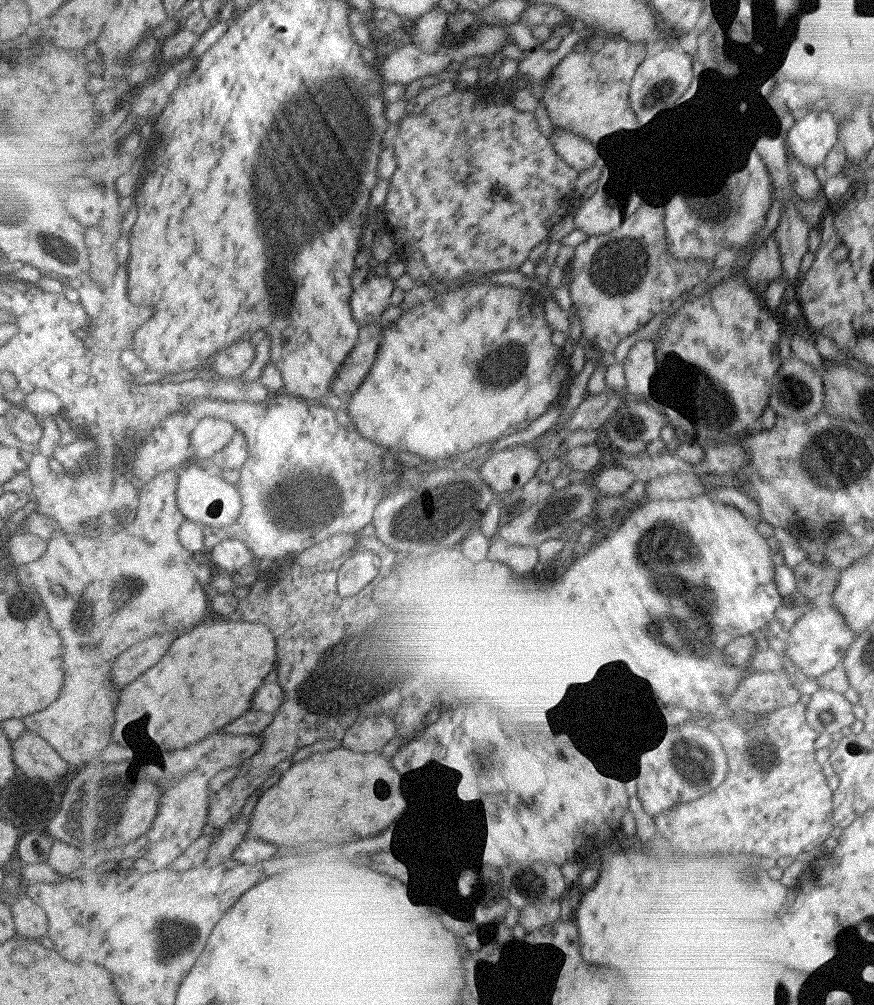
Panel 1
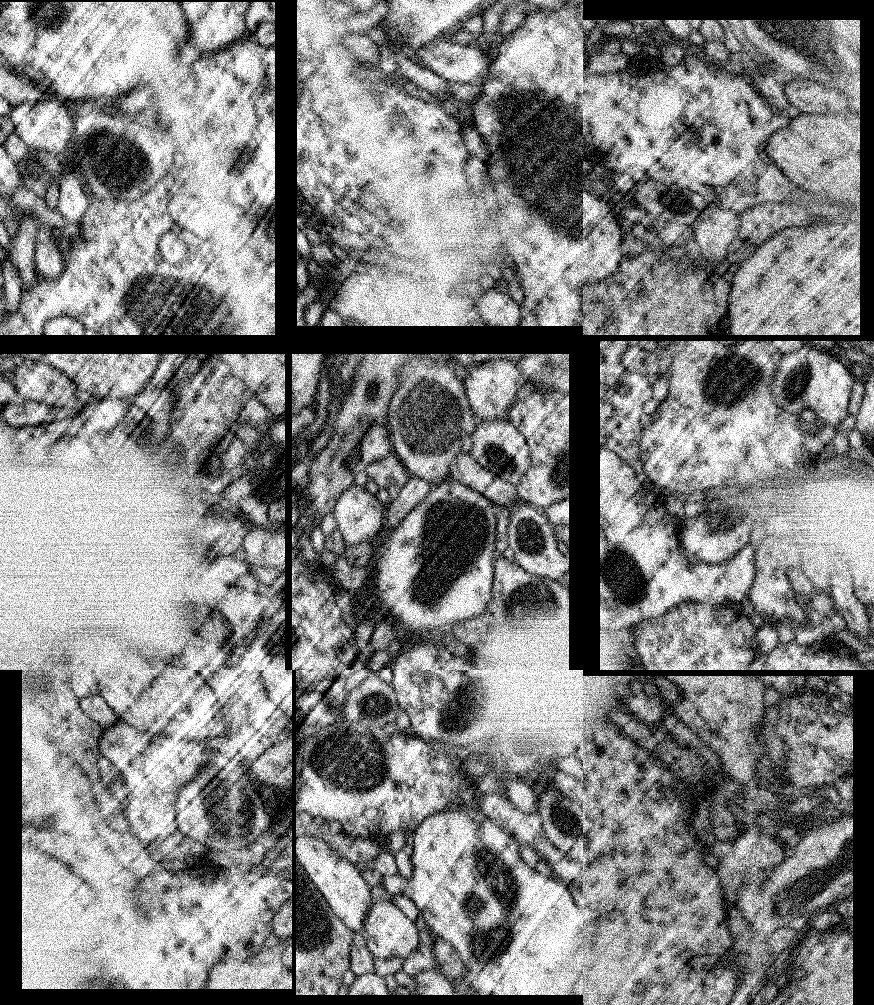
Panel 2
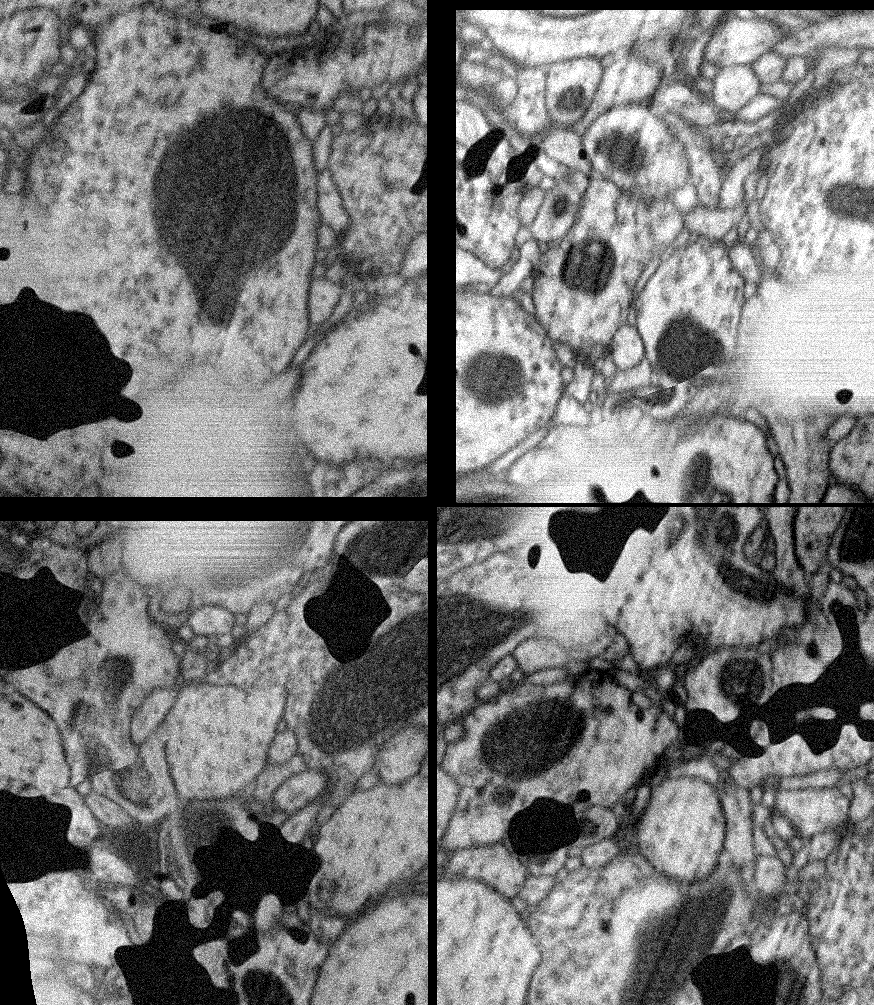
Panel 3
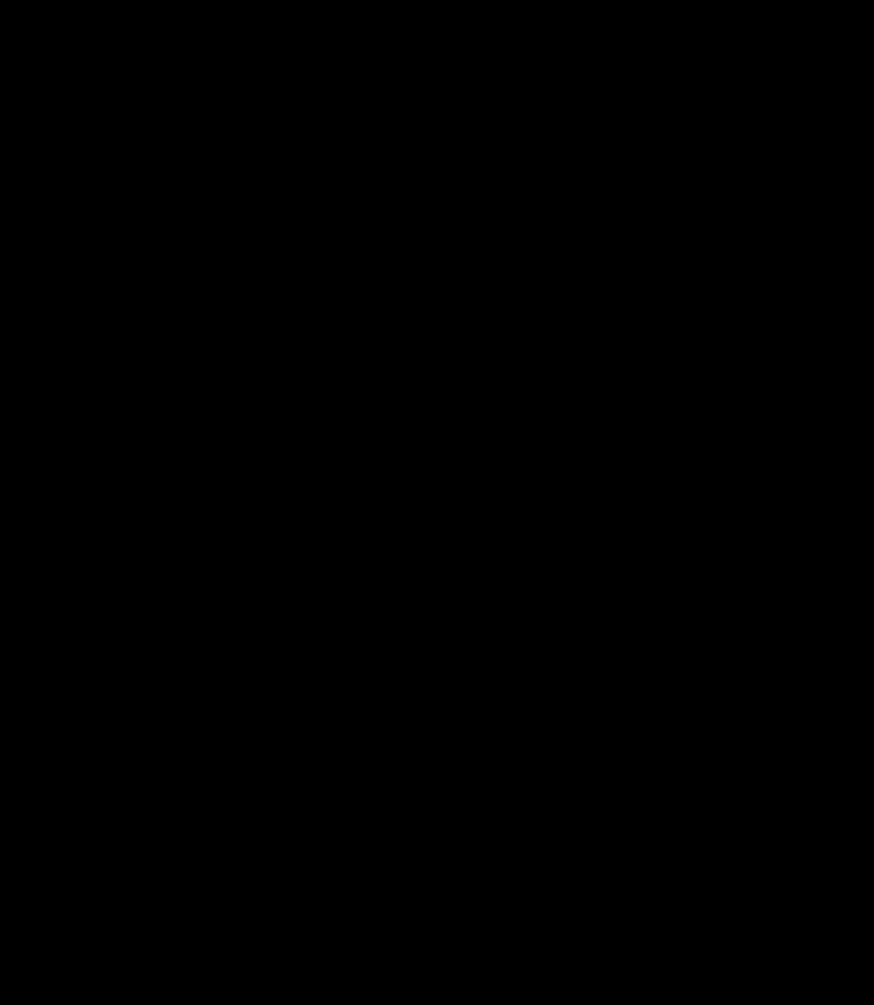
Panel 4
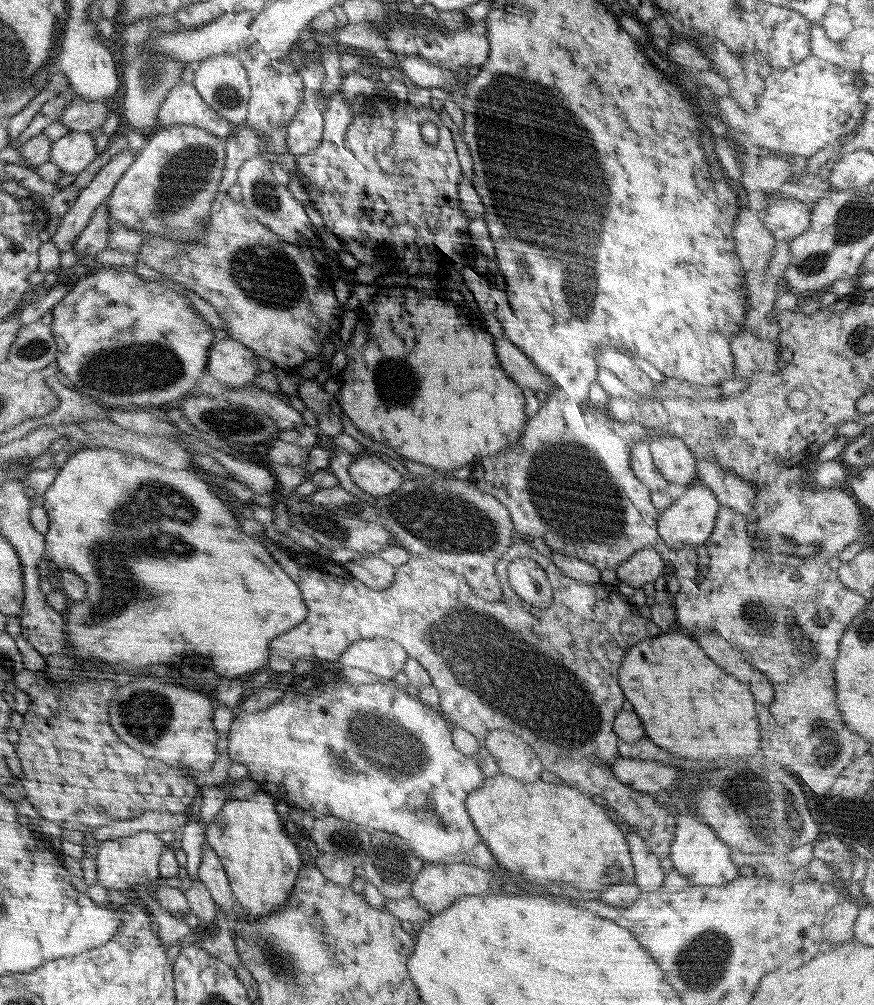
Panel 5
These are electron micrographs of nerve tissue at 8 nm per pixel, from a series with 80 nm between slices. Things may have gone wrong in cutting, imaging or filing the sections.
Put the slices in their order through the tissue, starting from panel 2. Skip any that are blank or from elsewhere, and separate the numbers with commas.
2, 1, 5, 3

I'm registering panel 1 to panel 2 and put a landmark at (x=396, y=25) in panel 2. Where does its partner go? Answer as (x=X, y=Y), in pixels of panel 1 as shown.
(x=444, y=30)

